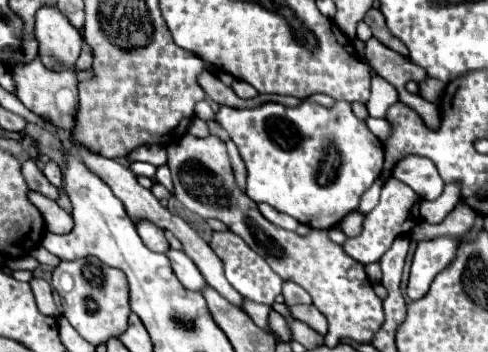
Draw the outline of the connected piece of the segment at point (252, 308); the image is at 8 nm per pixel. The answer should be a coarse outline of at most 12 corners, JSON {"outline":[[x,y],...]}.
{"outline":[[245,300],[243,308],[259,328],[273,334],[269,328],[271,306]]}

